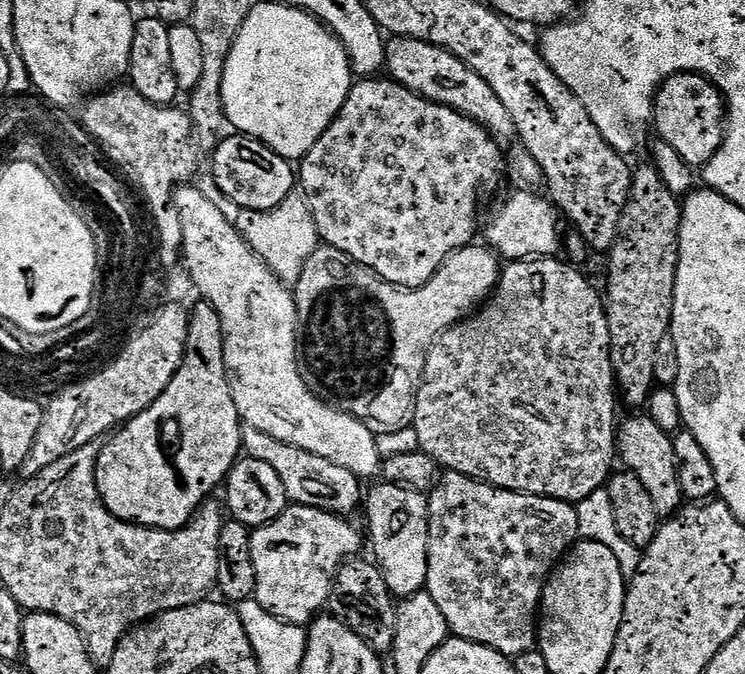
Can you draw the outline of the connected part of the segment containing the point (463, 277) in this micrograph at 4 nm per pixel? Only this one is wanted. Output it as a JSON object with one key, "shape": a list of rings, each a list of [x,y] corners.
{"shape":[[[320,246],[305,262],[294,284],[296,307],[306,321],[306,336],[308,332],[302,356],[310,376],[312,371],[311,379],[320,383],[319,391],[335,407],[363,421],[377,434],[392,432],[402,423],[413,423],[416,392],[424,379],[428,351],[447,328],[477,311],[495,292],[500,280],[501,257],[487,246],[476,247],[459,248],[420,288],[397,288],[337,248]]]}

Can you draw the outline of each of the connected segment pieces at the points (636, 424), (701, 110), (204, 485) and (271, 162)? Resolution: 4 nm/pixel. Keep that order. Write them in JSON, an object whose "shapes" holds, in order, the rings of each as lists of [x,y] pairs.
{"shapes":[[[[632,414],[628,421],[618,428],[618,456],[629,468],[631,475],[638,481],[639,487],[646,490],[647,503],[652,504],[651,511],[660,518],[671,518],[685,503],[682,486],[678,478],[676,446],[673,437],[664,432],[647,414]]],[[[678,72],[656,92],[654,121],[659,139],[664,140],[693,170],[703,169],[723,144],[726,131],[726,101],[719,88],[698,72]]],[[[199,303],[191,305],[186,350],[170,386],[166,386],[164,393],[145,412],[129,420],[107,441],[109,444],[105,443],[100,449],[96,463],[100,497],[104,505],[127,524],[165,530],[187,527],[199,508],[213,495],[211,492],[227,481],[232,467],[242,456],[242,421],[238,406],[234,406],[232,381],[224,362],[222,322],[212,304]]],[[[240,138],[237,144],[228,148],[231,156],[222,151],[222,160],[215,165],[216,184],[228,200],[236,203],[237,209],[252,211],[274,211],[298,184],[298,172],[293,161],[278,155],[261,140]]]]}

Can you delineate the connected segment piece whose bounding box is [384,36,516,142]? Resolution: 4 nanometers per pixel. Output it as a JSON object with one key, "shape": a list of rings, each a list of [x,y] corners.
{"shape":[[[392,36],[384,46],[384,63],[387,75],[396,83],[436,104],[450,106],[462,115],[469,116],[471,120],[477,120],[497,141],[505,142],[504,140],[516,136],[516,124],[510,118],[506,106],[498,102],[498,94],[494,94],[488,83],[466,62],[462,62],[444,48],[434,46],[431,42],[422,42],[418,38]]]}

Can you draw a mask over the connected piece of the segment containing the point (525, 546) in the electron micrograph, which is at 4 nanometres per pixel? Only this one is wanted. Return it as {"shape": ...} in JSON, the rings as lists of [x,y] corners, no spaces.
{"shape":[[[445,471],[427,493],[428,517],[430,518],[430,546],[428,547],[428,582],[426,590],[438,602],[438,610],[446,614],[448,631],[453,637],[469,640],[475,644],[484,644],[495,652],[507,656],[530,652],[538,644],[538,609],[540,597],[544,595],[544,581],[552,575],[553,568],[564,559],[569,548],[580,536],[576,509],[567,500],[555,500],[545,496],[527,496],[524,492],[511,492],[505,488],[495,488],[483,480],[475,480],[466,474]]]}

